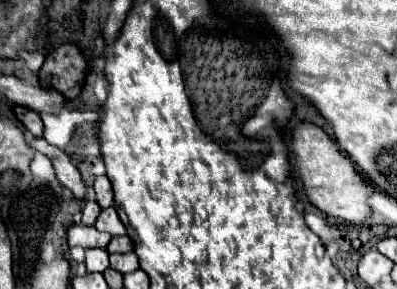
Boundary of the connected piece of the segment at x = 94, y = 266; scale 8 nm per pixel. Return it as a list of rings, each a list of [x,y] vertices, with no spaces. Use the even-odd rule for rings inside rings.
[[[87,249],[85,265],[89,273],[103,273],[109,267],[109,253],[105,249]]]

